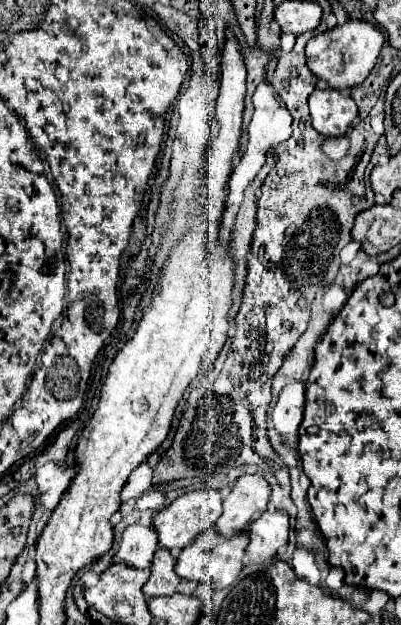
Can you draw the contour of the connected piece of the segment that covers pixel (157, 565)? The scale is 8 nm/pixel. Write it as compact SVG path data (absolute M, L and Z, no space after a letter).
M160 548L156 554L154 554L154 560L152 560L152 574L148 578L148 582L144 584L144 594L146 598L154 598L154 596L170 596L170 594L176 594L176 586L180 584L180 578L178 574L174 572L174 566L176 566L176 558Z

